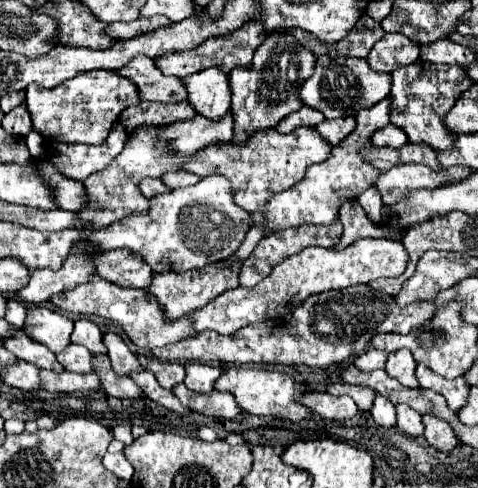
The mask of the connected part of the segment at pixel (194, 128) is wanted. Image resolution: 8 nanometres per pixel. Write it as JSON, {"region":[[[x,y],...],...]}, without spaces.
{"region":[[[227,112],[219,122],[207,120],[205,116],[193,116],[191,120],[177,120],[173,124],[167,124],[163,128],[139,128],[129,134],[125,148],[121,150],[121,156],[109,164],[109,168],[89,176],[89,180],[83,180],[83,186],[87,190],[89,204],[77,212],[81,220],[89,220],[93,224],[93,230],[107,228],[113,222],[123,220],[129,214],[145,214],[149,200],[141,194],[139,184],[143,178],[161,178],[165,172],[181,170],[183,164],[187,164],[187,158],[197,154],[201,148],[207,148],[209,144],[229,142],[233,136],[233,116]]]}

